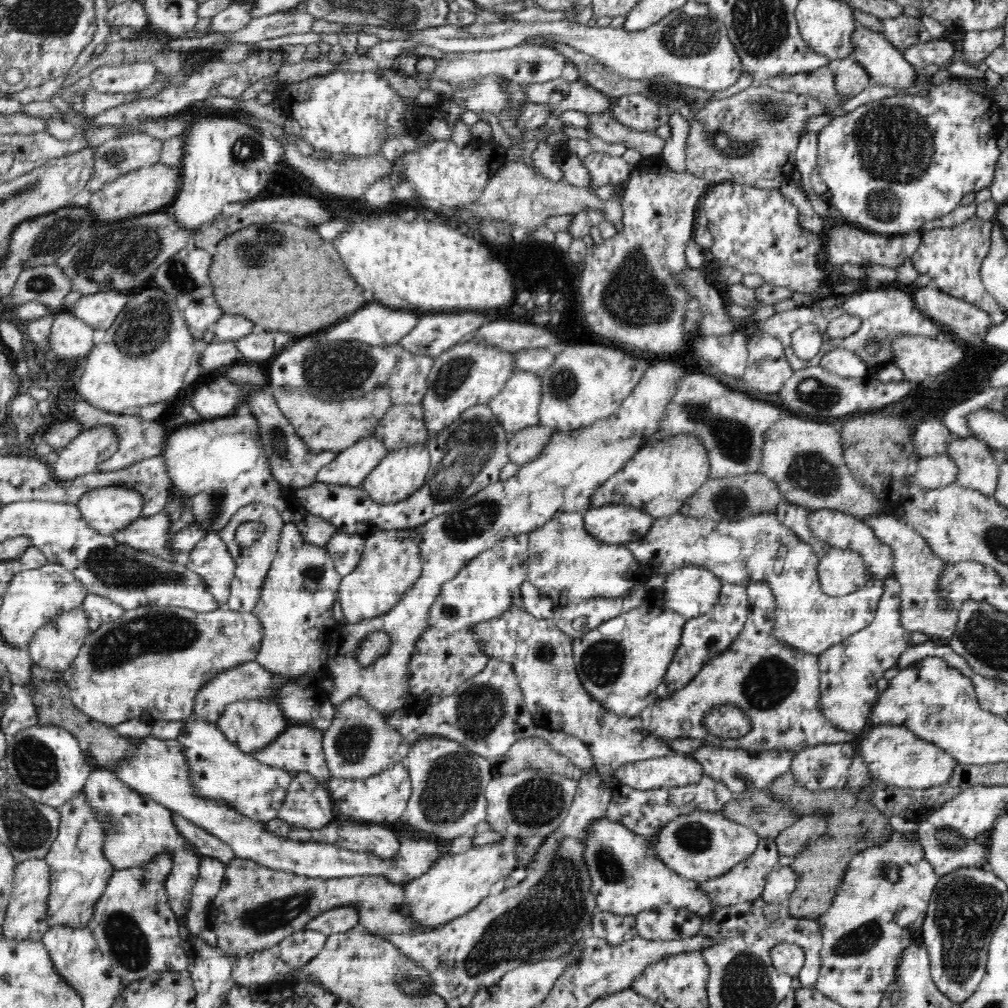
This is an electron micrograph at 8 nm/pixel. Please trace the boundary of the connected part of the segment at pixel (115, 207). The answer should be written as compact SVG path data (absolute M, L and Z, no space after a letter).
M156 162L146 167L132 170L112 182L96 187L92 191L88 209L96 218L96 224L120 221L146 213L168 210L181 185L181 169Z

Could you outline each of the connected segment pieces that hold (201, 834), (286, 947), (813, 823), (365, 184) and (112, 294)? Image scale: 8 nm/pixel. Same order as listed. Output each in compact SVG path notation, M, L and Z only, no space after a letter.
M170 810L170 813L172 813L172 821L174 821L178 833L184 835L197 848L201 855L212 857L226 864L237 858L234 849L229 847L225 842L222 842L218 837L192 824L192 822L186 820L177 812Z
M298 930L280 942L280 958L292 968L304 968L324 948L327 937L314 930Z
M806 814L785 828L775 843L779 852L778 866L789 866L793 863L795 854L803 849L808 840L818 839L827 830L827 820L821 814Z
M282 144L284 145L284 156L282 156L282 162L284 164L290 164L297 168L309 178L322 190L322 192L328 192L328 194L334 194L334 196L340 196L346 200L353 200L355 198L361 198L376 180L380 180L382 176L390 174L392 170L392 162L388 161L382 155L366 155L359 157L352 157L345 161L332 161L330 159L317 159L312 156L304 156L300 154L297 146L294 144Z
M106 291L96 294L80 296L76 303L66 308L66 312L83 320L93 329L108 330L116 314L122 312L125 304L128 304L130 292L125 291Z

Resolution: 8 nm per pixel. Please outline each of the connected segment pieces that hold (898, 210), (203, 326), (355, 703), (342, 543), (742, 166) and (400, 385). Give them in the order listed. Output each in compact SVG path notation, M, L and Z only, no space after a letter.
M956 78L946 82L946 84L934 86L927 96L890 96L890 98L882 98L882 100L860 105L852 112L832 118L831 122L817 134L818 158L816 158L818 172L828 187L829 203L847 222L871 233L906 235L914 231L918 232L926 222L936 220L936 218L946 216L946 214L956 210L960 206L960 200L968 192L976 193L983 188L990 188L994 180L995 166L1001 153L997 140L1005 130L999 114L1000 111L994 100L988 97L982 98L980 95L971 92L963 78Z
M206 297L202 301L192 301L181 314L194 338L202 338L202 334L222 316L222 310L214 298Z
M350 698L344 705L337 707L336 715L332 718L332 724L323 731L322 748L330 771L330 776L346 780L366 780L370 776L376 776L398 763L404 763L408 754L410 744L395 729L386 724L385 715L370 707L361 698Z
M336 533L326 544L327 551L334 558L334 567L343 578L352 573L362 556L365 537L358 534Z
M769 84L751 85L743 92L722 100L708 101L689 120L689 135L685 146L686 170L696 177L720 184L734 182L759 189L778 189L790 182L796 166L796 150L800 136L805 134L806 122L812 116L826 112L818 100L792 92L779 92Z
M316 336L296 340L286 352L277 354L268 376L272 387L298 388L326 402L362 398L376 386L387 386L393 405L420 404L427 389L434 358L417 355L396 345L370 345L360 340L336 340L318 344Z

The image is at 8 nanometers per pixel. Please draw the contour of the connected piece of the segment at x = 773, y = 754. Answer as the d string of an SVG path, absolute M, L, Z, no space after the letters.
M704 746L694 750L693 758L702 766L704 774L722 781L735 795L746 790L756 789L764 791L771 782L774 782L786 771L790 771L791 760L795 752L790 750L780 751L772 749L769 751L750 752L742 748L722 748Z

